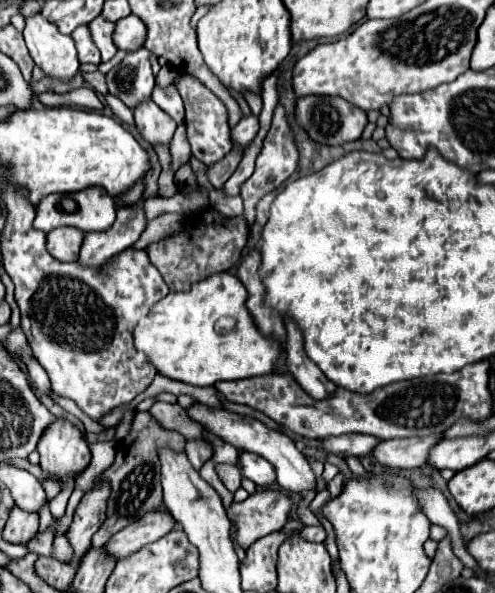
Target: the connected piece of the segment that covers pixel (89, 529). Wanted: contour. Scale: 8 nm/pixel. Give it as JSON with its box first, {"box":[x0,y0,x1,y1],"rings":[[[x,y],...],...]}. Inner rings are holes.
{"box":[66,484,110,568],"rings":[[[96,484],[80,500],[80,504],[78,504],[78,508],[74,512],[74,522],[72,522],[70,530],[66,532],[66,538],[68,538],[68,542],[70,542],[70,546],[74,550],[74,556],[70,560],[70,564],[74,568],[78,568],[84,554],[90,550],[92,536],[96,534],[96,530],[104,522],[106,496],[110,496],[110,492],[106,492],[106,484]]]}

